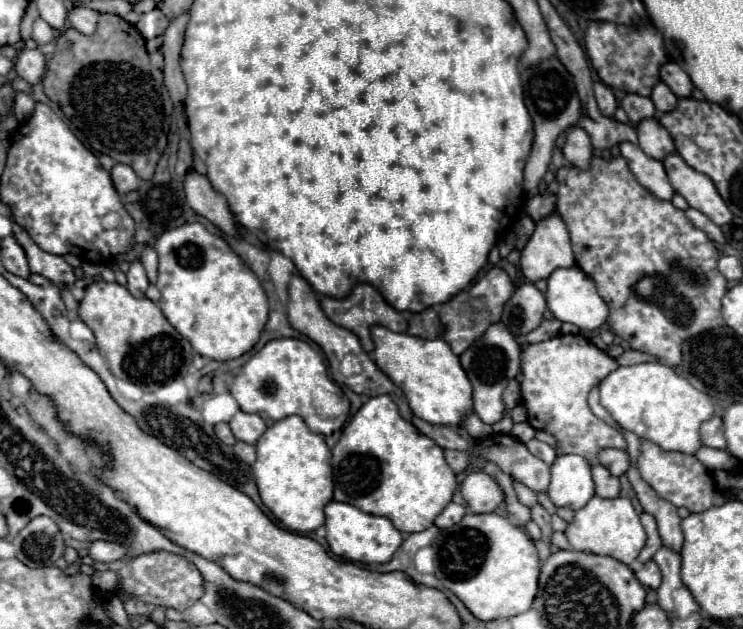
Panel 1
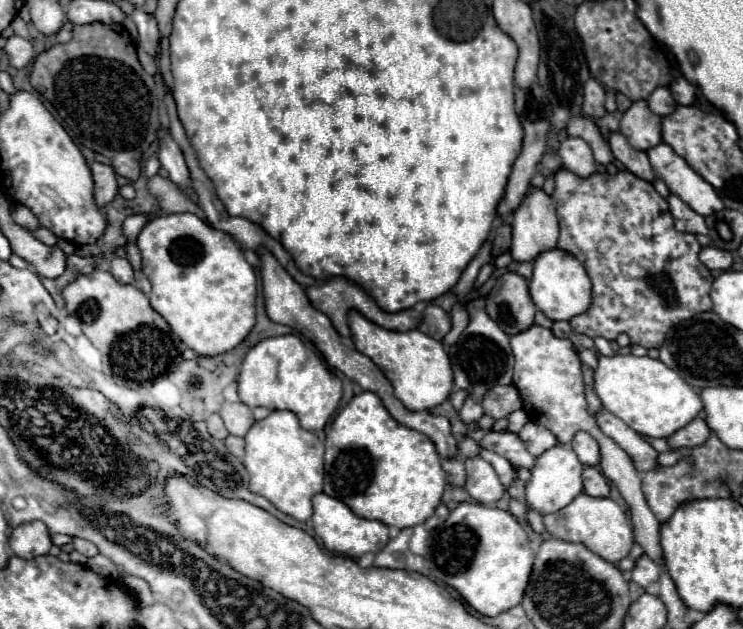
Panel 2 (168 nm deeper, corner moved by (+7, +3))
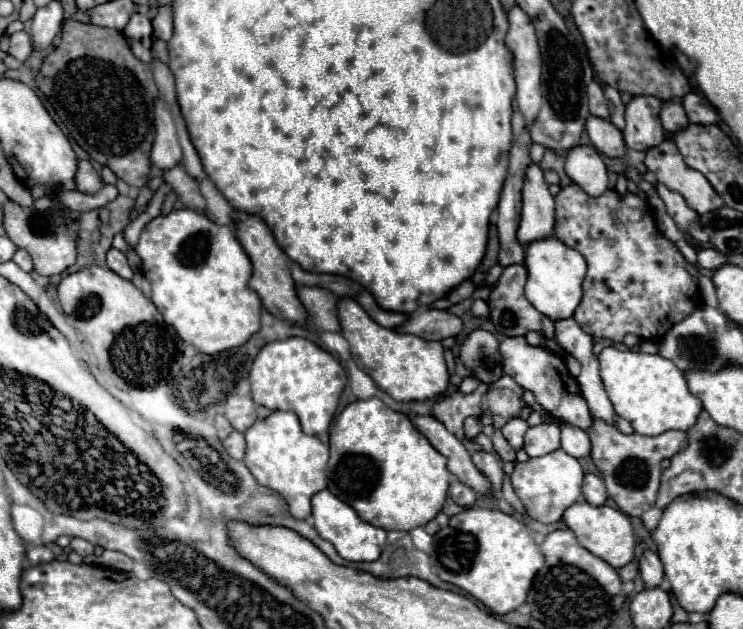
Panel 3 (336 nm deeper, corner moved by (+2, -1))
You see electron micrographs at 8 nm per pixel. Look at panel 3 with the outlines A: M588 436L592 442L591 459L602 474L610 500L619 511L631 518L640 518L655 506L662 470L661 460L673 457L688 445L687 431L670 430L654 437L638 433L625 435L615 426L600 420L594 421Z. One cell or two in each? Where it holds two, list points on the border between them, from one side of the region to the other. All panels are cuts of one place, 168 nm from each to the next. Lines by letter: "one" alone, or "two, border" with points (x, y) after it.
A: one

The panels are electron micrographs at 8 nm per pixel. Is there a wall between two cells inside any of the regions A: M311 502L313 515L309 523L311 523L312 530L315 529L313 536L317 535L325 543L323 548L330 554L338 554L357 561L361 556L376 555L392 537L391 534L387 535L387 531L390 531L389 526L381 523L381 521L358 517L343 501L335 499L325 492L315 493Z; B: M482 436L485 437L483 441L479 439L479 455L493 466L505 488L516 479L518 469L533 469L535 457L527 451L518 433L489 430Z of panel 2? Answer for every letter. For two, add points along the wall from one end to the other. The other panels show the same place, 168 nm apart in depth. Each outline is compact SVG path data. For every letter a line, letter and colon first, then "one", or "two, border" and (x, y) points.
A: one
B: two, border (480, 448), (487, 448), (502, 456), (516, 470)

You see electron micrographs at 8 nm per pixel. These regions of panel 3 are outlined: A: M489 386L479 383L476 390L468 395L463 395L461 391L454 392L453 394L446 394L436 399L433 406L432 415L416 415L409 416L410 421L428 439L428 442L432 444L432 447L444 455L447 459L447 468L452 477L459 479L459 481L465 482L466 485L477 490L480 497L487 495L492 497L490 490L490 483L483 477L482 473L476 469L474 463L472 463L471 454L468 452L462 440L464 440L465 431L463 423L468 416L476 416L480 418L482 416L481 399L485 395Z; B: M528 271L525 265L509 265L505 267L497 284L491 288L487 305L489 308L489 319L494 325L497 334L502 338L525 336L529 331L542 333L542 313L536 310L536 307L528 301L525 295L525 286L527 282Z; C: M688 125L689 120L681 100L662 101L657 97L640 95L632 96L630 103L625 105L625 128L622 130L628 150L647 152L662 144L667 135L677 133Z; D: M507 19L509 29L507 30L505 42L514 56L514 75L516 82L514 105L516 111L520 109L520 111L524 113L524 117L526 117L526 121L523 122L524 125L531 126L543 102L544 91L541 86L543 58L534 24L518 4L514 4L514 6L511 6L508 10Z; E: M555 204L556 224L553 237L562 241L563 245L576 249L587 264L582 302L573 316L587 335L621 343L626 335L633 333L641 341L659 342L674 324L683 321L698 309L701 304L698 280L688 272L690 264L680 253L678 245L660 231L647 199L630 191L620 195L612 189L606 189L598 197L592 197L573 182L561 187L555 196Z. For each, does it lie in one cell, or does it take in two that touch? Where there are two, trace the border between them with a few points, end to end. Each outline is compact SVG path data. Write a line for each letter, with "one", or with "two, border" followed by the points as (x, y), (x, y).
A: two, border (432, 416), (437, 418), (461, 440)
B: one
C: two, border (663, 101), (660, 104), (658, 115), (666, 135)
D: one
E: one

